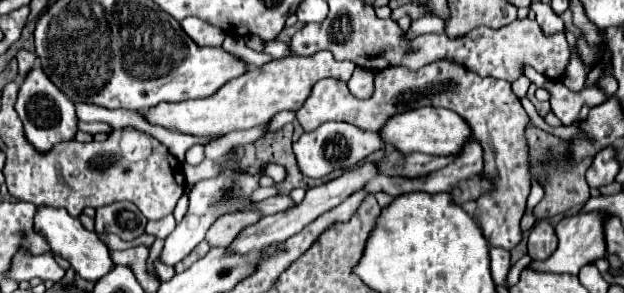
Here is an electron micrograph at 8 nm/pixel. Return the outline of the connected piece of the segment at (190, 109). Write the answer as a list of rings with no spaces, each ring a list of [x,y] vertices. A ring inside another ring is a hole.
[[[317,52],[313,56],[289,56],[281,60],[271,60],[261,68],[253,68],[241,74],[241,78],[227,82],[225,86],[221,86],[221,90],[217,90],[217,94],[209,98],[175,102],[175,104],[161,102],[143,114],[151,124],[157,124],[169,130],[179,130],[193,136],[229,134],[233,130],[247,130],[253,126],[267,124],[281,110],[299,110],[305,98],[309,98],[317,80],[335,78],[335,80],[347,82],[353,70],[355,66],[351,62],[347,60],[337,62],[329,52]]]

